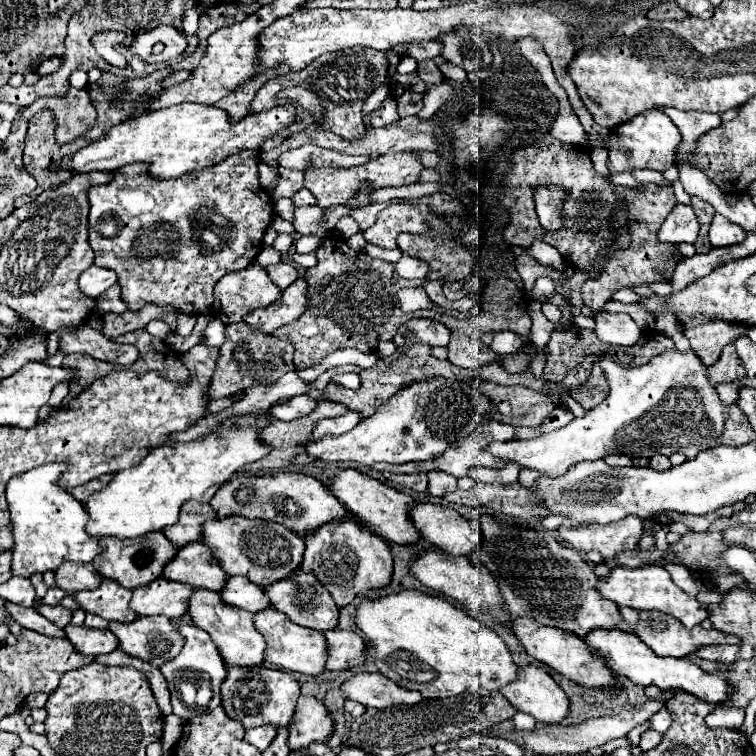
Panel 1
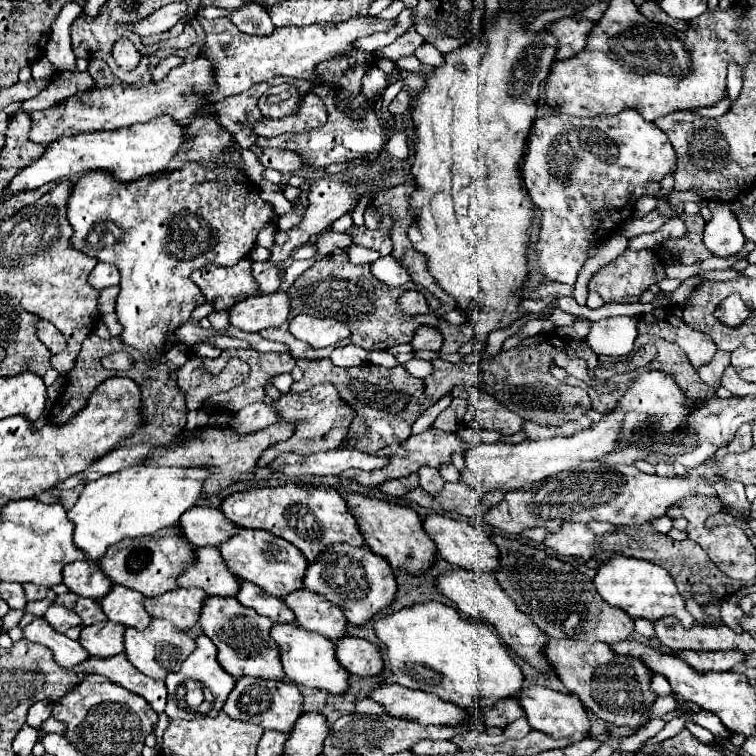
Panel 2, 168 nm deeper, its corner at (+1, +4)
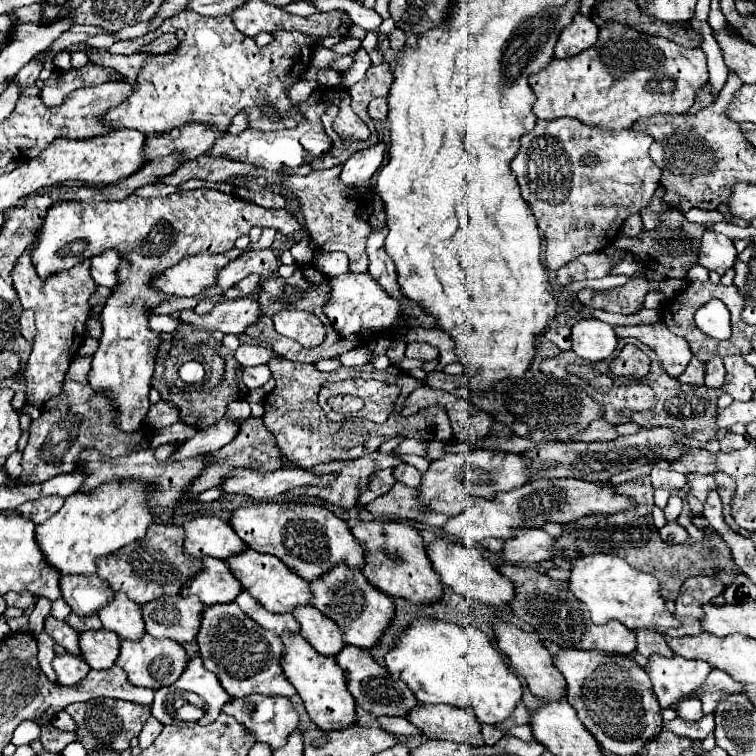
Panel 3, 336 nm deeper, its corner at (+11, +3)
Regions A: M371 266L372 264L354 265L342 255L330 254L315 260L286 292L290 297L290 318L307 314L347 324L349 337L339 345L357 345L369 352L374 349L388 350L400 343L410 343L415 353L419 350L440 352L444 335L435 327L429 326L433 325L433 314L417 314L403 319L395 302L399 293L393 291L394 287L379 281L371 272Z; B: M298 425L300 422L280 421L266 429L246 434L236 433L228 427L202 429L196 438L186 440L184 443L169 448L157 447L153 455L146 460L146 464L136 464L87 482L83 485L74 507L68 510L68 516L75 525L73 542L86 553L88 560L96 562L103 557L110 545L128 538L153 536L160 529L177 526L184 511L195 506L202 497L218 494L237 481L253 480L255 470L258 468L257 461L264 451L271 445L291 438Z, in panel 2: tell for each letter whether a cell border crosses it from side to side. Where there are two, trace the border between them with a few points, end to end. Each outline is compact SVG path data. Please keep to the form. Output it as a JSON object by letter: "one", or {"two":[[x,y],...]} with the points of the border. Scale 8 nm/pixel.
{"A":{"two":[[428,325],[425,323],[419,325],[413,331],[410,342]]},"B":{"two":[[146,464],[207,465],[211,471],[202,484],[204,495]]}}

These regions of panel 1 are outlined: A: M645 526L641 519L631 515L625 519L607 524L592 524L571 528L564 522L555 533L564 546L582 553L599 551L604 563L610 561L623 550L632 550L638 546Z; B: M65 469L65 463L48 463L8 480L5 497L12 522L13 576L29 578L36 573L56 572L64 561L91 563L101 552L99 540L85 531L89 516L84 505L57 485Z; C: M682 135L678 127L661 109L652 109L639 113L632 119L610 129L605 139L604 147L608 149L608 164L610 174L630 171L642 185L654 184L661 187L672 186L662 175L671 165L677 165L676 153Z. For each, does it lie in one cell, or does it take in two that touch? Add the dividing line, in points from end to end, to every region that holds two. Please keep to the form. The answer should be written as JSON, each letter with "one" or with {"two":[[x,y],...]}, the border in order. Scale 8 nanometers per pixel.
{"A":"one","B":"one","C":{"two":[[630,171],[633,168],[651,168],[661,173]]}}

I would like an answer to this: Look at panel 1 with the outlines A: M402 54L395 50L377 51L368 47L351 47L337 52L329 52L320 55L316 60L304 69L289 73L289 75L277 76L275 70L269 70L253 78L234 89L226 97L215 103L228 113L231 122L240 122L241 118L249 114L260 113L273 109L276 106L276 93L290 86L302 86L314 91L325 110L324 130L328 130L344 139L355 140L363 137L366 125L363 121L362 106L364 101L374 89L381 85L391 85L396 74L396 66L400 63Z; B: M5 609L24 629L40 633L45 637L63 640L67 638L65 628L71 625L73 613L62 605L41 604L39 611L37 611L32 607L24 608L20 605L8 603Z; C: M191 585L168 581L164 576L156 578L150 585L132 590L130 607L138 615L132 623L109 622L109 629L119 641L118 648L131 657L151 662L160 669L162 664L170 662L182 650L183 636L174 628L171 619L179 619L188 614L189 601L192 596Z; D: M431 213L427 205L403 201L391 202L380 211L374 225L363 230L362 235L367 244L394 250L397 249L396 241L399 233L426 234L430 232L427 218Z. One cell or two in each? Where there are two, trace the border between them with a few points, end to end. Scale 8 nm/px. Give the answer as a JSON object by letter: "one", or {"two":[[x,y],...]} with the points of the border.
{"A":{"two":[[277,76],[270,78],[254,94],[248,105],[247,110],[249,113]]},"B":{"two":[[39,611],[43,616],[64,629]]},"C":{"two":[[138,616],[160,614],[170,619]]},"D":"one"}

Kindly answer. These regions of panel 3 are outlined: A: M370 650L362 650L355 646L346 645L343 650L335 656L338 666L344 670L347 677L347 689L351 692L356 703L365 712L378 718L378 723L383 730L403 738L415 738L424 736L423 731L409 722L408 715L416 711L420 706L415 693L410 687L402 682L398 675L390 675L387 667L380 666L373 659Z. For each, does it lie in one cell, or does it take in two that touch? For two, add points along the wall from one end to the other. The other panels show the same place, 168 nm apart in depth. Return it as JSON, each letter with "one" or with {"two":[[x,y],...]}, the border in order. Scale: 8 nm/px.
{"A":{"two":[[377,717],[392,716],[407,717]]}}

